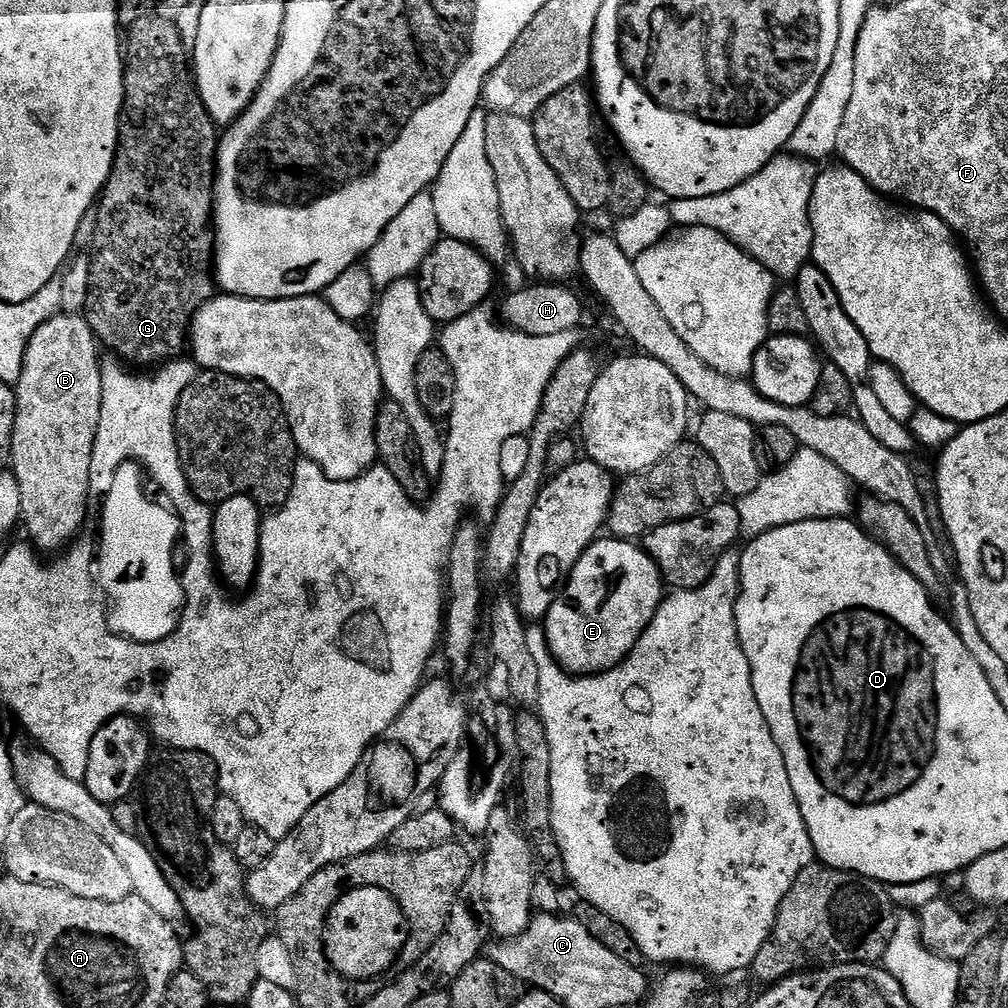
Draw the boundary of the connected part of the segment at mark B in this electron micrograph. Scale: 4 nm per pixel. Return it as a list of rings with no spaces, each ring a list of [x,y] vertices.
[[[61,314],[47,320],[30,340],[22,378],[15,385],[16,421],[10,471],[16,477],[20,491],[22,528],[28,531],[27,539],[41,553],[62,551],[79,534],[88,516],[88,496],[93,495],[90,462],[94,454],[94,438],[98,434],[98,418],[102,414],[101,359],[101,349],[87,319],[80,314]]]

